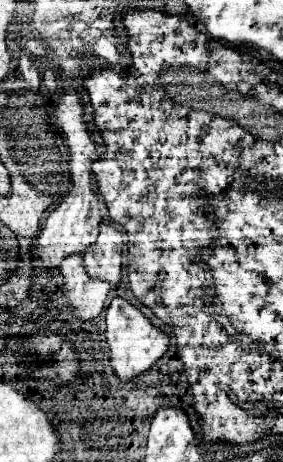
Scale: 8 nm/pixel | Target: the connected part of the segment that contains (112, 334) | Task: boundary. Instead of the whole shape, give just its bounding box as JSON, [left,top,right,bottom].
[105,296,169,380]

